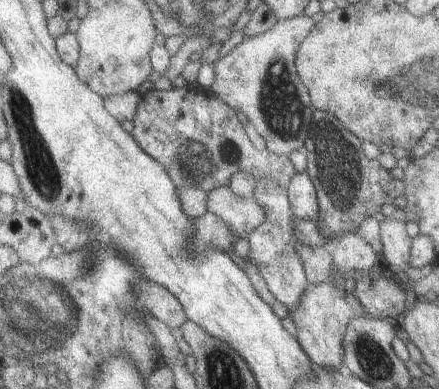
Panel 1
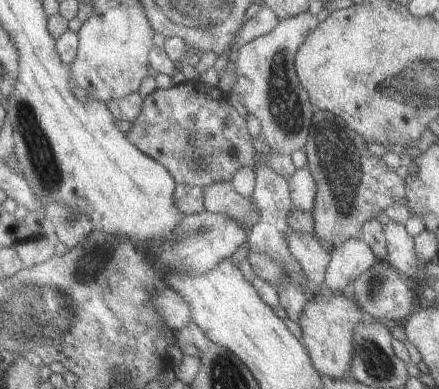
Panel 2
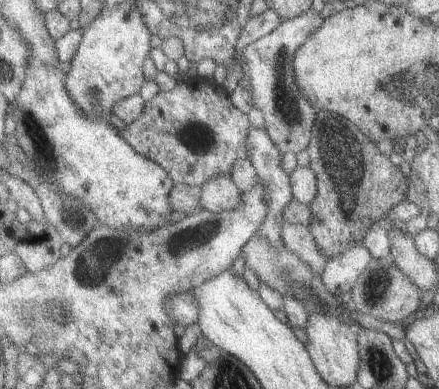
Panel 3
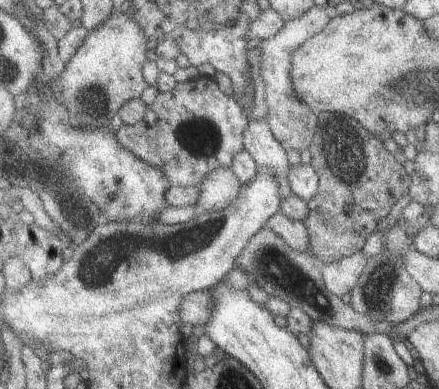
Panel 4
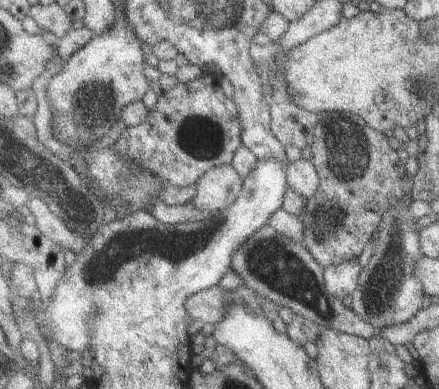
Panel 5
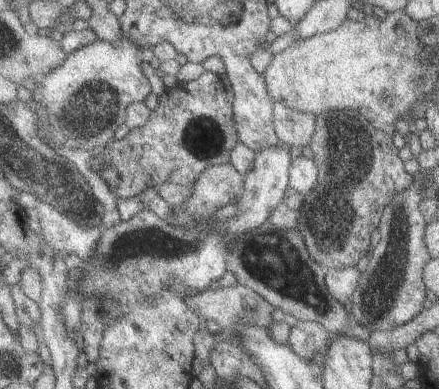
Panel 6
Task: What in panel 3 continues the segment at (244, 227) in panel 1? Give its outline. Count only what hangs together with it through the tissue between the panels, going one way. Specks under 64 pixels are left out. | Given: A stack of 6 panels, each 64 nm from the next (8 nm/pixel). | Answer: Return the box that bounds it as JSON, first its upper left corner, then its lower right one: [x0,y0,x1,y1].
[201,176,243,212]

